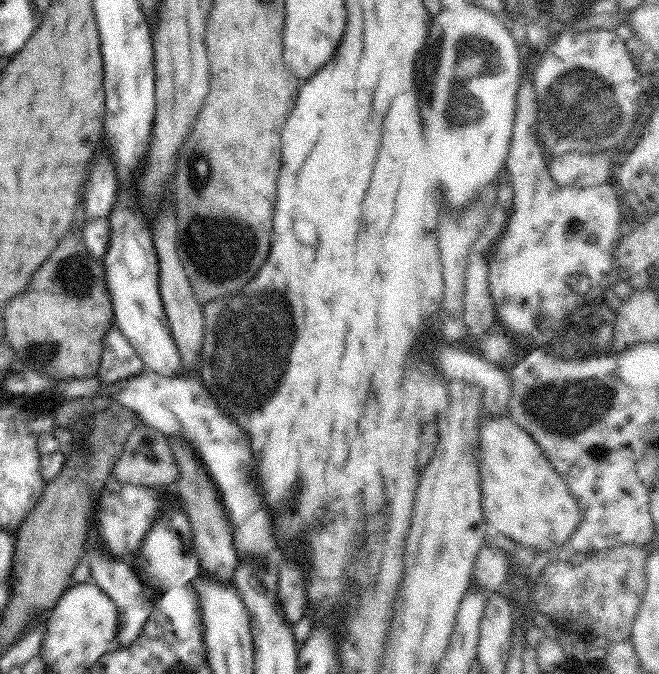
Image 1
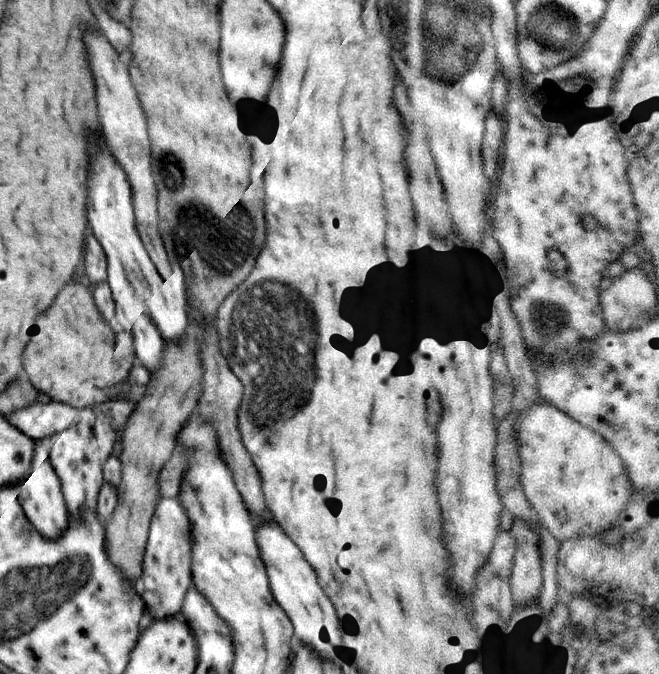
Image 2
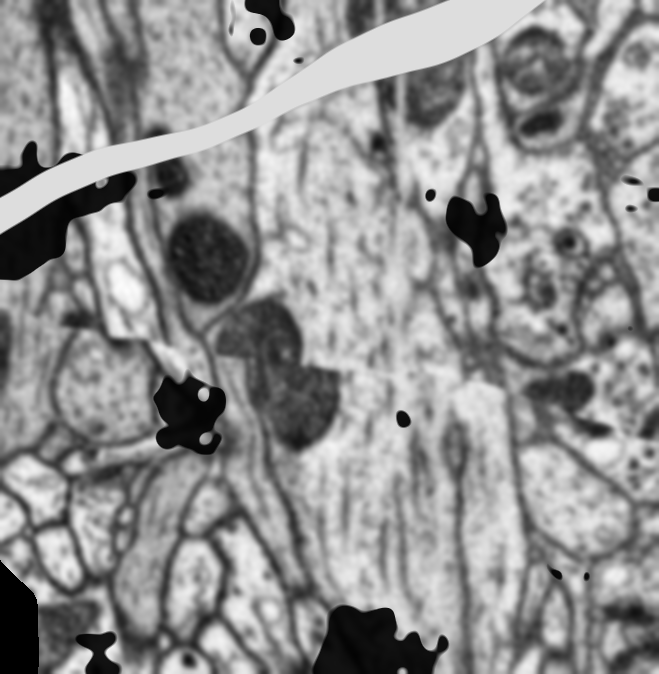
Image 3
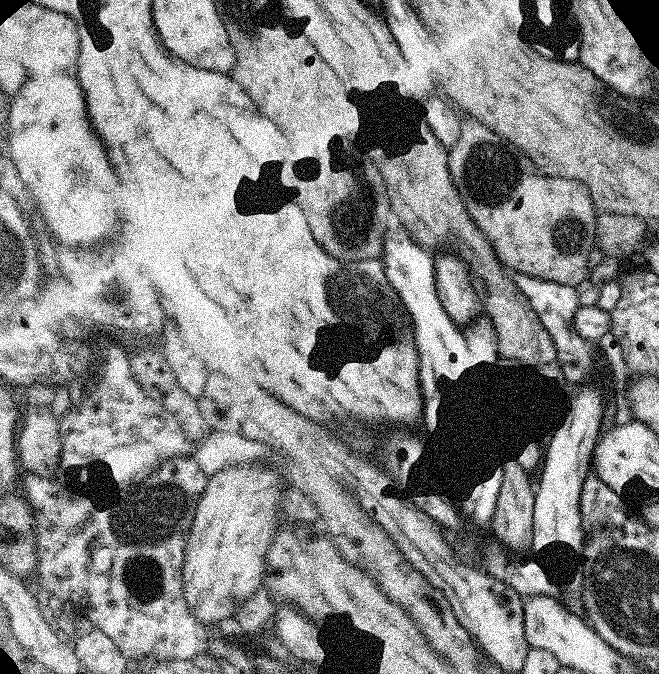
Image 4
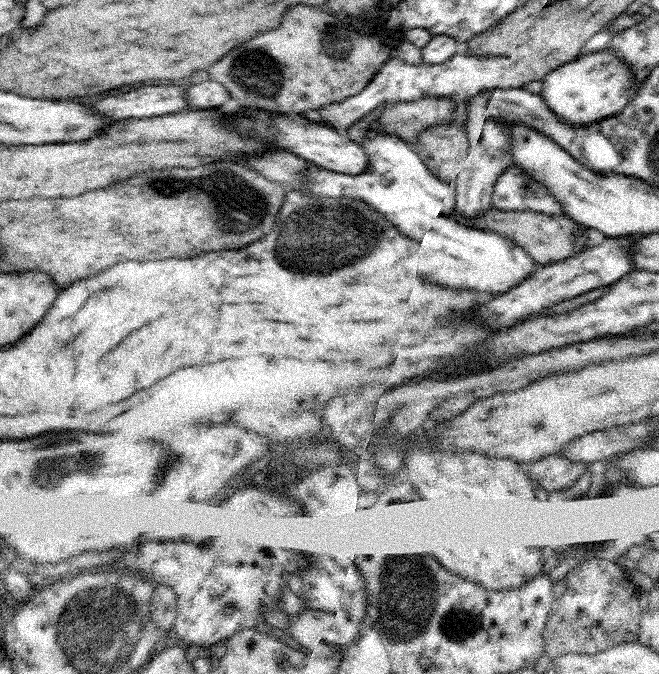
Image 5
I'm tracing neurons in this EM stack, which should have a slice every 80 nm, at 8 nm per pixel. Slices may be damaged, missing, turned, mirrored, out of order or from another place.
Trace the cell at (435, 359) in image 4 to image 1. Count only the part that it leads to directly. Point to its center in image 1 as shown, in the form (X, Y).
(181, 409)

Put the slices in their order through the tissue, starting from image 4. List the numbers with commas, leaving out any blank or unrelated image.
4, 5, 1, 3, 2

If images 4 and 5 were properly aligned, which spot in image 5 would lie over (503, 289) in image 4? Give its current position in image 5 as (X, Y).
(363, 121)

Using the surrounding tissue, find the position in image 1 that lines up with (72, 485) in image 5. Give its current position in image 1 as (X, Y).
(484, 83)

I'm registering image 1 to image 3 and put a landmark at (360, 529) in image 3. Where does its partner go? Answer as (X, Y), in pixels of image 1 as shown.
(317, 489)

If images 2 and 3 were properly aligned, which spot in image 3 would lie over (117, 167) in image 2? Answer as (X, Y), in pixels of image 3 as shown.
(97, 133)

